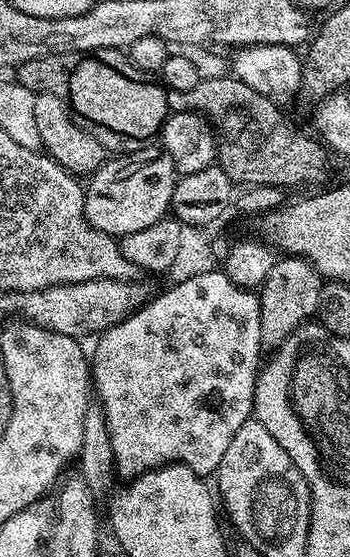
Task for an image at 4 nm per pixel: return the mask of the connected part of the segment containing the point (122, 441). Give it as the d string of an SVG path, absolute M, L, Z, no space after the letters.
M222 269L200 273L198 276L189 277L186 281L168 287L163 295L155 294L126 319L121 319L114 326L107 327L101 332L97 336L98 344L94 347L94 355L92 351L92 387L107 419L108 437L111 439L114 454L114 469L119 476L137 477L149 471L151 467L164 467L168 463L182 463L197 475L213 476L218 470L225 451L228 450L228 445L232 442L232 437L236 437L236 429L240 429L240 425L244 425L252 418L254 386L260 370L258 353L264 349L260 333L260 301L257 294L249 287L241 287L233 283Z

